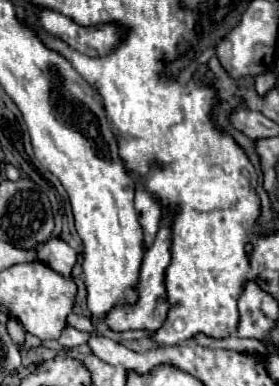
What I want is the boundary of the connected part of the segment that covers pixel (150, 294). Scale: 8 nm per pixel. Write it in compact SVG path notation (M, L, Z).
M173 206L165 208L165 218L161 218L159 224L159 234L153 242L153 246L145 252L143 262L141 262L141 270L139 270L139 282L135 286L137 290L137 302L135 304L117 304L111 308L111 312L103 318L103 324L111 330L111 332L127 332L127 330L157 330L169 312L169 304L165 298L165 266L169 266L169 230L165 230L165 226L169 226L169 214L173 214Z

